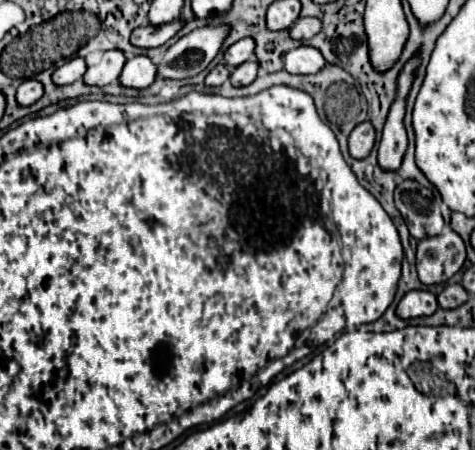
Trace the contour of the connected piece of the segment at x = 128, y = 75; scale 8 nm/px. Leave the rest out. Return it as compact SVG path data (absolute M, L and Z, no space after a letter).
M135 56L125 62L119 82L127 88L147 88L157 78L157 66L147 56Z

